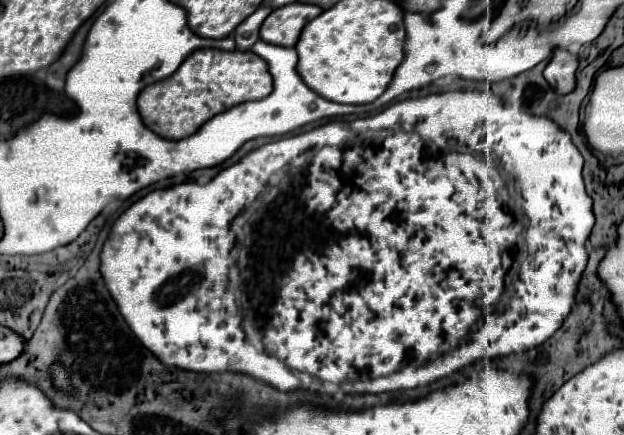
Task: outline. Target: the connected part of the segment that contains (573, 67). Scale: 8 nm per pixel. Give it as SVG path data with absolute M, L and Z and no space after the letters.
M563 49L553 51L553 57L551 57L549 65L545 67L543 75L557 95L567 95L575 89L577 65L579 65L577 55L571 55Z

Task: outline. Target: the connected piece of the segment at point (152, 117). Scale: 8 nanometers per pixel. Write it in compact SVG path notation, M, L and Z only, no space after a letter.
M199 49L171 77L145 87L137 97L137 109L143 123L159 137L185 139L217 113L245 101L263 99L271 91L273 81L267 63L253 51Z

